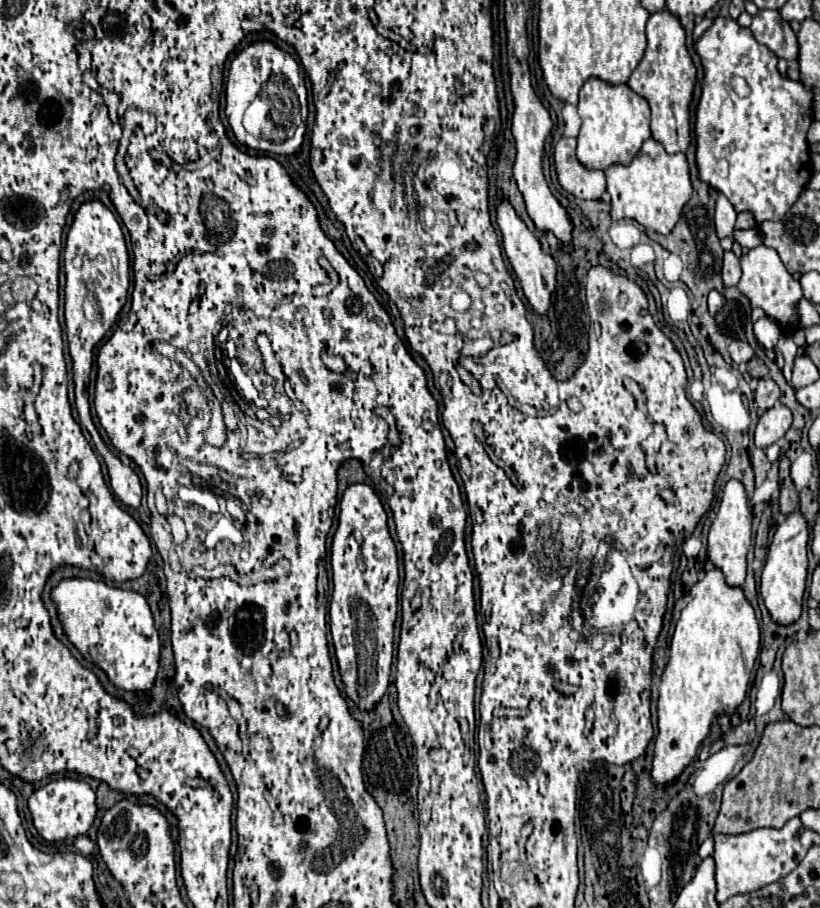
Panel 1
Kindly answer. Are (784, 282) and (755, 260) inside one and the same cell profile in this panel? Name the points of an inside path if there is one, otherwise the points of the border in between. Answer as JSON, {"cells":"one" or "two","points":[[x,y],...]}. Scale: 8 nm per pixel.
{"cells":"one","points":[[784,280]]}

